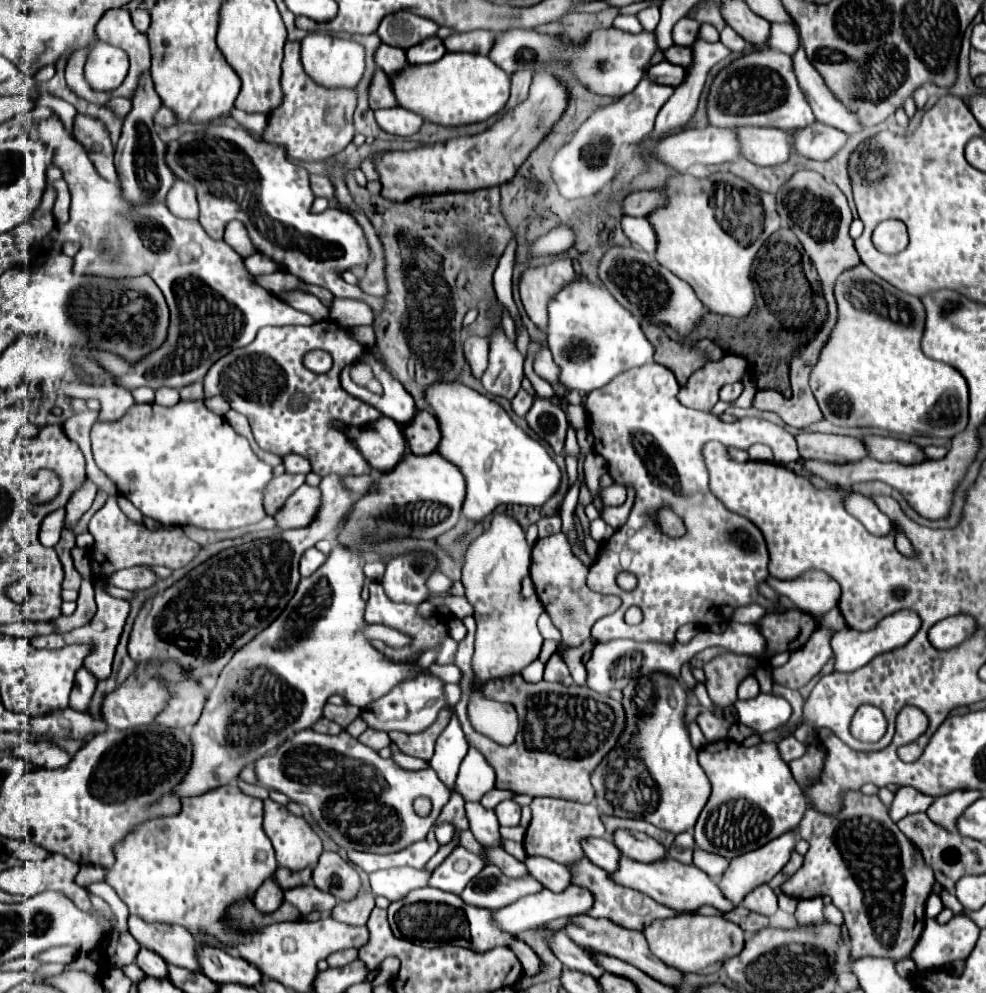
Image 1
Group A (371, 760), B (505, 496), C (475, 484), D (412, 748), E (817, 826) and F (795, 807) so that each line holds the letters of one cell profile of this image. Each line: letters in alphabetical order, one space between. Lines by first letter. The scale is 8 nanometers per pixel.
A
B C
D
E
F

